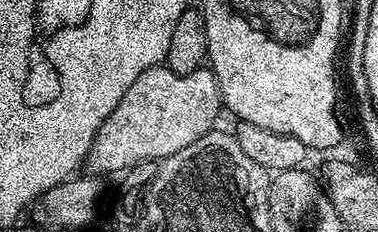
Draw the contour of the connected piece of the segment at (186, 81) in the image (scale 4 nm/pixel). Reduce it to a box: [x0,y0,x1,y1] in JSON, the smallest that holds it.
[86,66,222,174]

